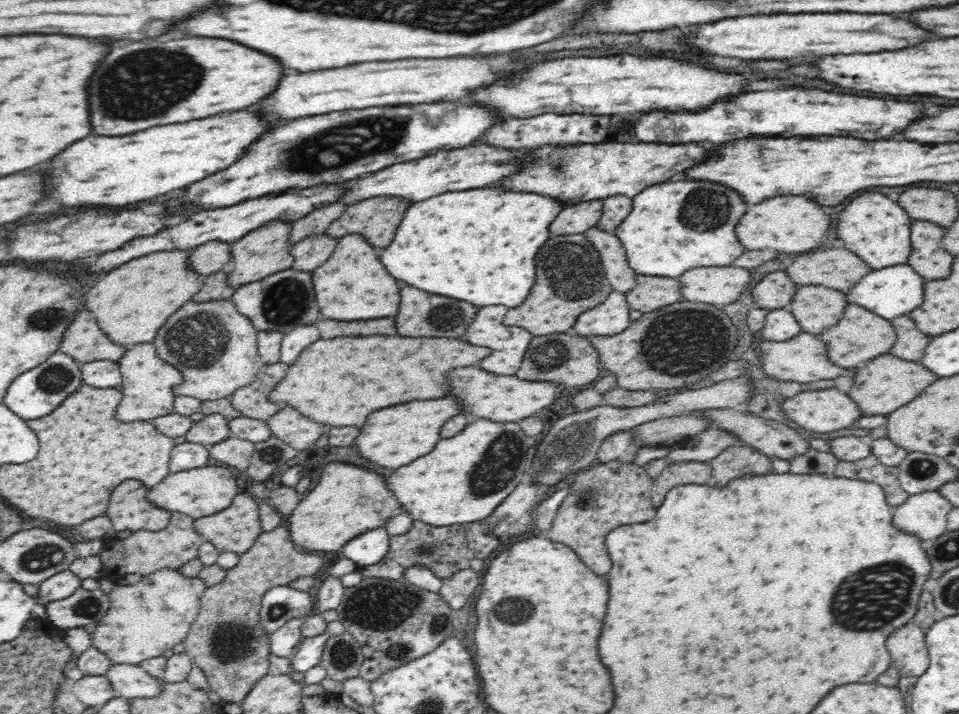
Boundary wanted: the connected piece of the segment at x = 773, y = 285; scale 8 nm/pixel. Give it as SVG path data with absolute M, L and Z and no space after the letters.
M785 271L772 272L754 286L754 304L768 311L788 308L797 288L798 285L788 277Z

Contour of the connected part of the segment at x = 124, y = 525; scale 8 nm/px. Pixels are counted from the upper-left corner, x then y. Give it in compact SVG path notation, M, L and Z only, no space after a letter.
M124 480L110 496L108 516L113 532L121 530L151 530L158 532L170 524L170 510L158 508L147 499L148 488L136 480Z

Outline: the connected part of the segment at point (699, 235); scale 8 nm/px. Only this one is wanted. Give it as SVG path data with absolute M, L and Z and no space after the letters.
M678 180L650 186L634 198L634 208L630 216L616 228L616 236L622 240L630 268L637 275L679 278L690 268L698 266L730 266L736 257L742 256L745 246L738 240L735 226L740 222L746 210L742 196L722 184L702 182L702 180Z

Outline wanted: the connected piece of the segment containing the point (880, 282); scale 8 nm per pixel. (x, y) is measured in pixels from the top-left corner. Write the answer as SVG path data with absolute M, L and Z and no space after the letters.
M908 263L892 265L870 272L845 295L848 303L859 304L886 320L893 321L902 315L908 315L915 308L924 304L926 280Z

